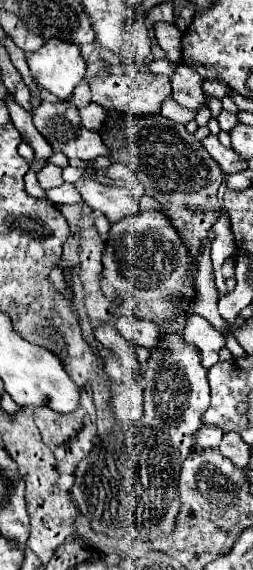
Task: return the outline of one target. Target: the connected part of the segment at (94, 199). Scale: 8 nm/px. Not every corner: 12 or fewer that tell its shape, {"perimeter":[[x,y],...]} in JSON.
{"perimeter":[[82,178],[74,186],[110,222],[138,212],[128,188]]}

